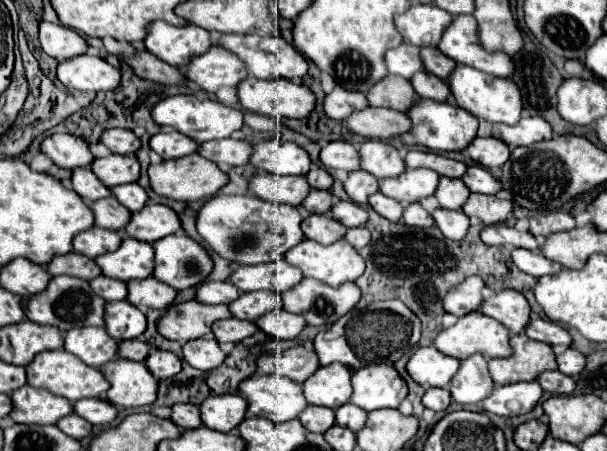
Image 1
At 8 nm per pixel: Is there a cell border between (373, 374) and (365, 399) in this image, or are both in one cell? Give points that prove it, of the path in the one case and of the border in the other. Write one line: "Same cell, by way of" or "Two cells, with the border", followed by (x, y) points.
Same cell, by way of (373, 389)

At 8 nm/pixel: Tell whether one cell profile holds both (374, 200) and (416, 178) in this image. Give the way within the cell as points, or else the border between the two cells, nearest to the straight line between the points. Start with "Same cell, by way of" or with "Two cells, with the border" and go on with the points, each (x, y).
Two cells, with the border (379, 190), (384, 195), (392, 197), (392, 199), (396, 199), (396, 201), (400, 201), (400, 203), (403, 203), (403, 206), (405, 206)

